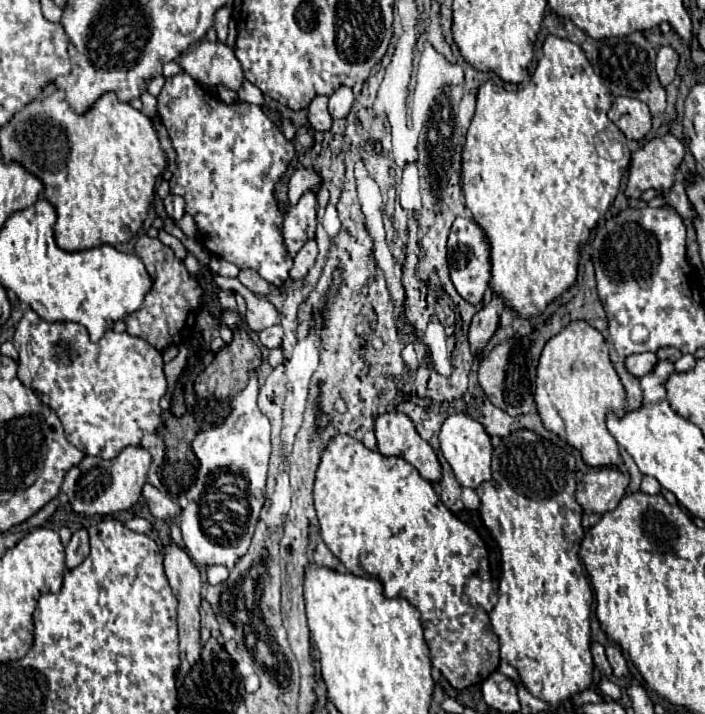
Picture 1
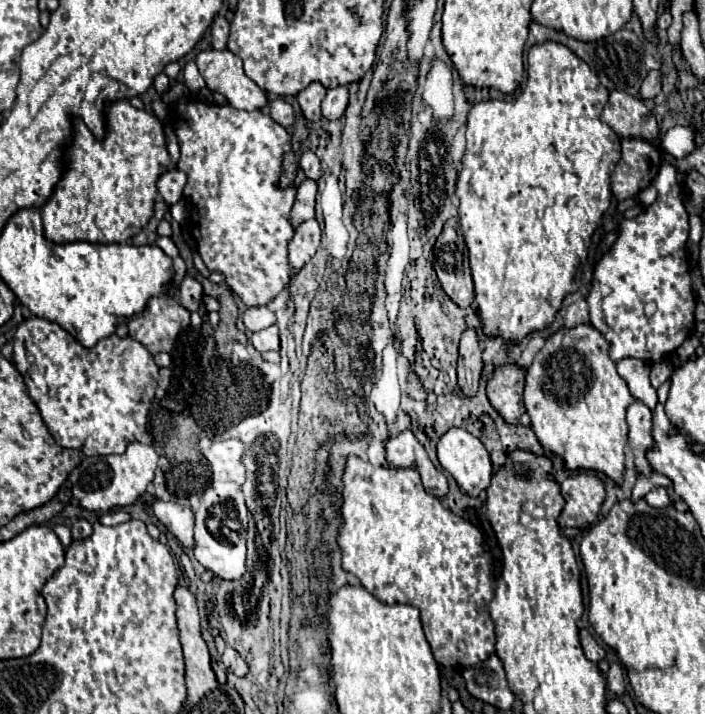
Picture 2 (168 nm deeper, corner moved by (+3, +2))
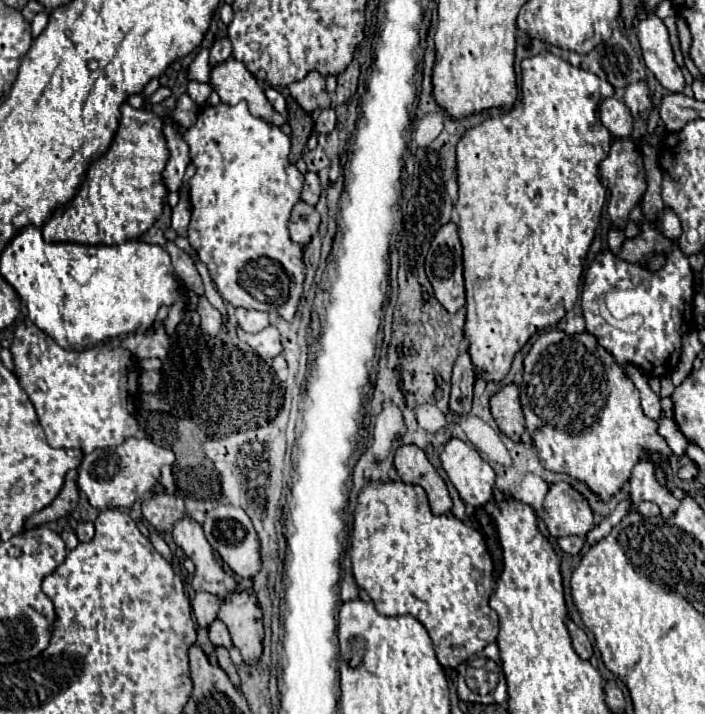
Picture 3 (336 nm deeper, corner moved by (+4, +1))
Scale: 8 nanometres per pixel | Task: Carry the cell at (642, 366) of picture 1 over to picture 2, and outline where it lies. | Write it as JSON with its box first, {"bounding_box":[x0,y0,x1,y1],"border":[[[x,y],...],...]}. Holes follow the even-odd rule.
{"bounding_box":[617,358,657,410],"border":[[[625,358],[623,362],[617,362],[617,372],[627,382],[631,394],[647,408],[655,410],[657,392],[649,382],[649,366],[645,362],[639,362],[637,358]]]}

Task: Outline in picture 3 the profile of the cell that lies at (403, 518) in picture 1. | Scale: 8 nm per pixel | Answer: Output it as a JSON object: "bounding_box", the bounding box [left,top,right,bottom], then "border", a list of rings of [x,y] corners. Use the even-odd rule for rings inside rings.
{"bounding_box":[350,481,498,667],"border":[[[368,481],[362,487],[354,509],[350,559],[354,579],[368,591],[376,611],[390,617],[406,613],[416,617],[426,627],[442,667],[458,667],[496,641],[498,615],[488,605],[496,583],[484,537],[454,515],[434,515],[426,491],[420,485],[408,485],[404,481]]]}

